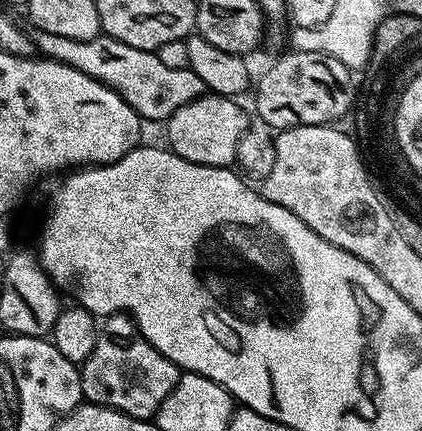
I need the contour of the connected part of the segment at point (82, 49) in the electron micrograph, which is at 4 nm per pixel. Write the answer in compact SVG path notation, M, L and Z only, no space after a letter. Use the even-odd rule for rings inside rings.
M38 32L35 40L38 54L67 67L75 67L75 71L83 71L83 75L91 75L91 79L102 81L114 89L146 122L168 122L169 116L176 109L207 93L203 79L199 79L195 71L166 67L156 52L148 53L139 51L139 47L127 47L127 43L119 39L104 35L98 35L95 39L67 39L64 35Z

